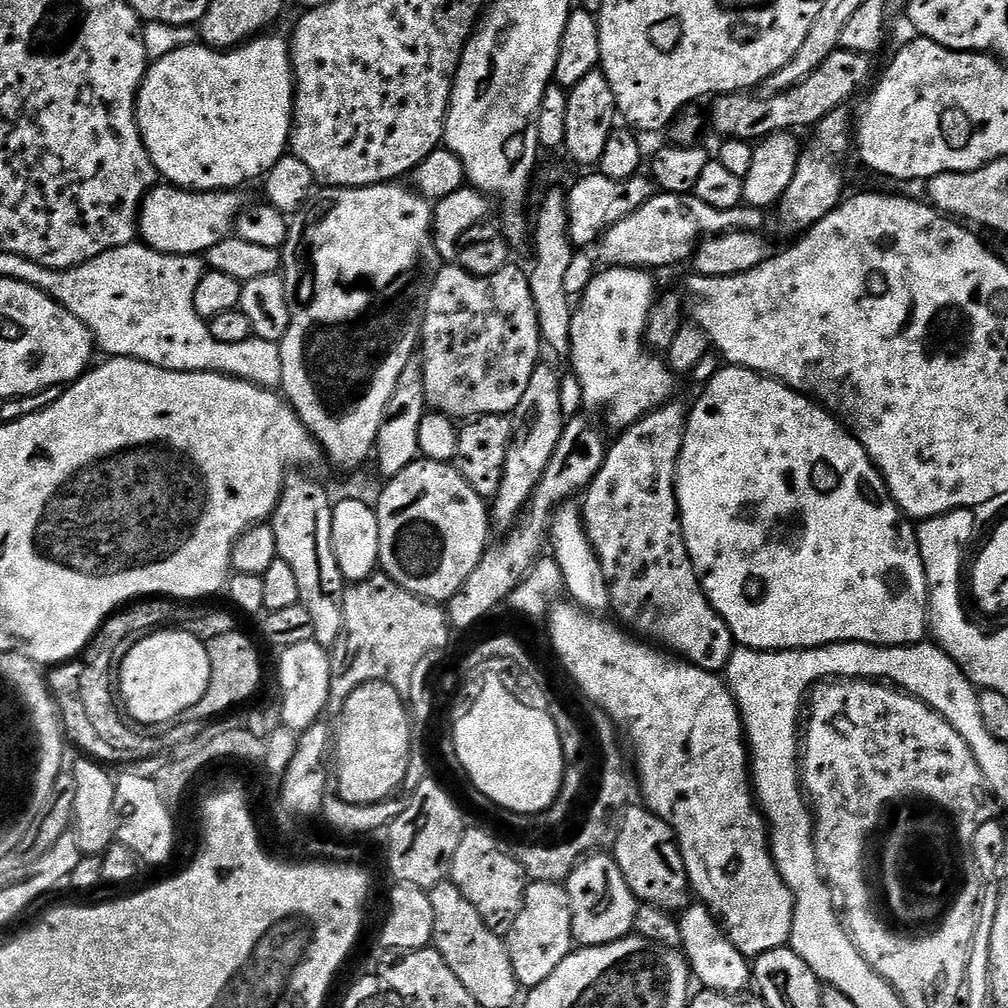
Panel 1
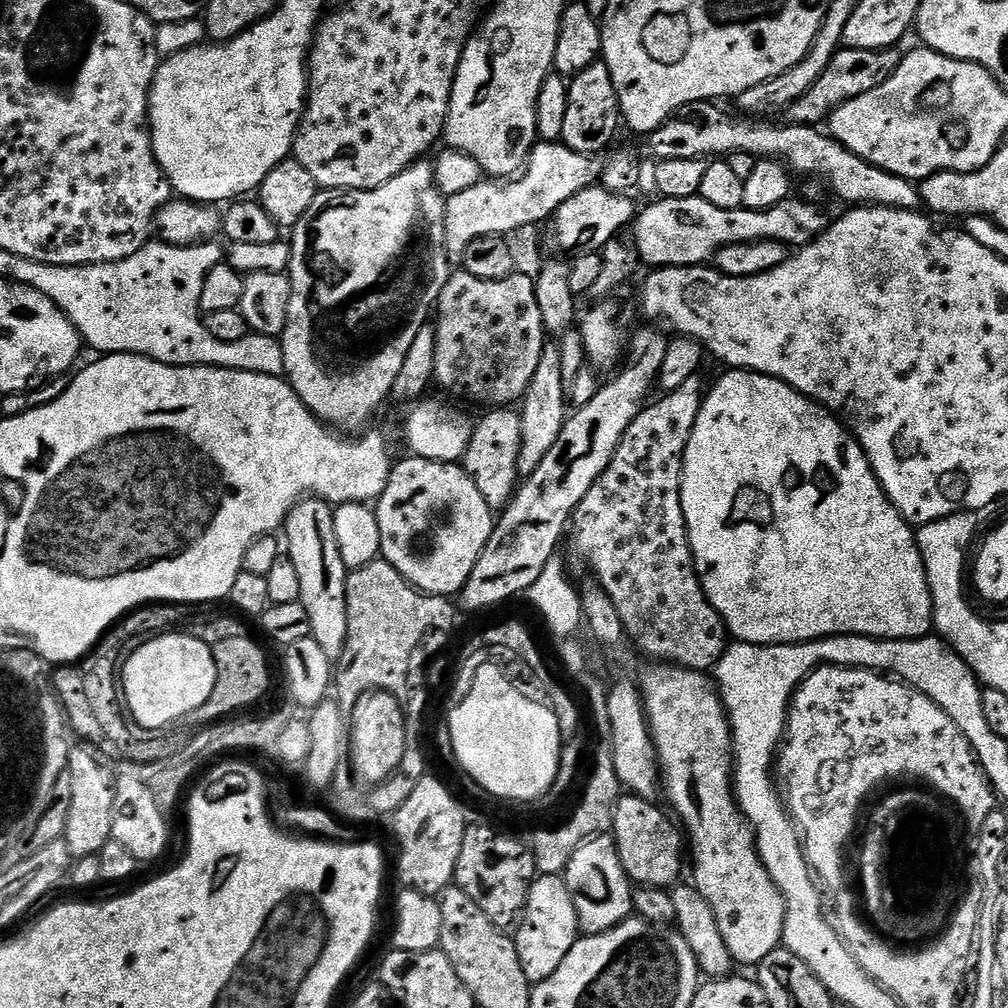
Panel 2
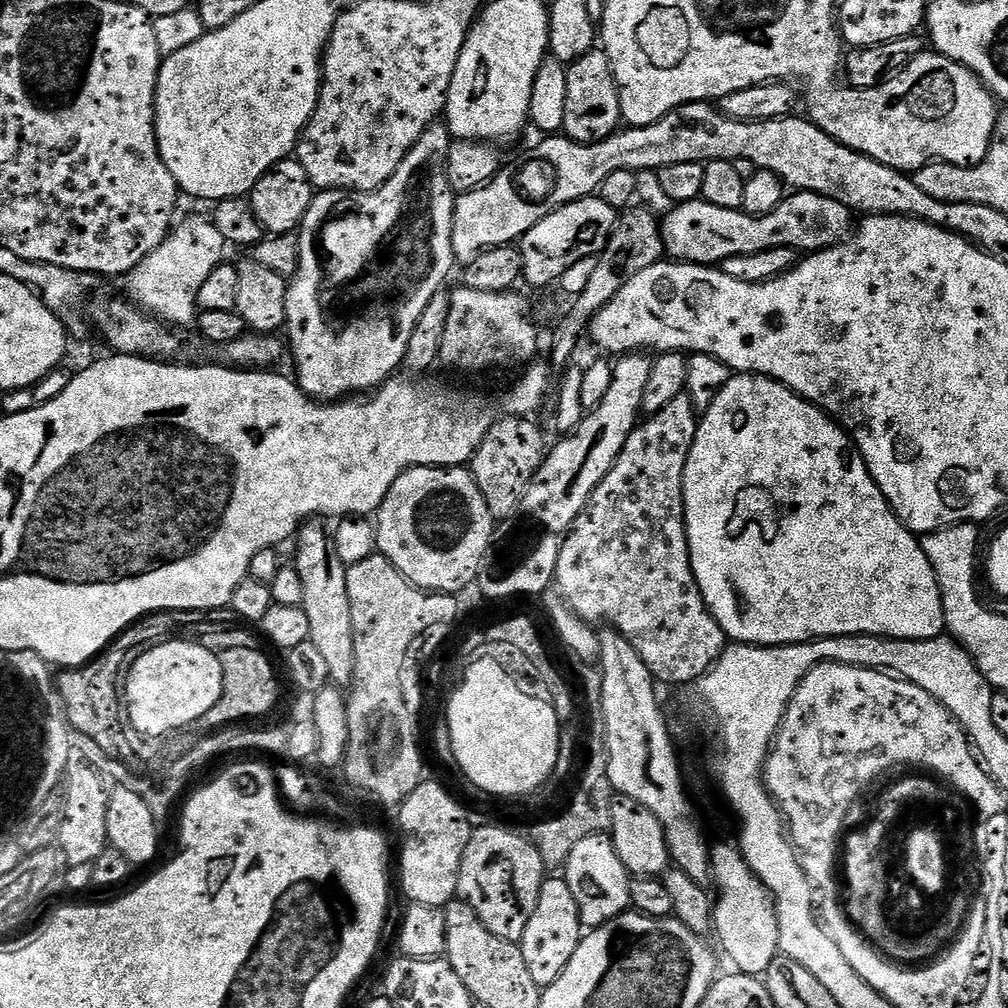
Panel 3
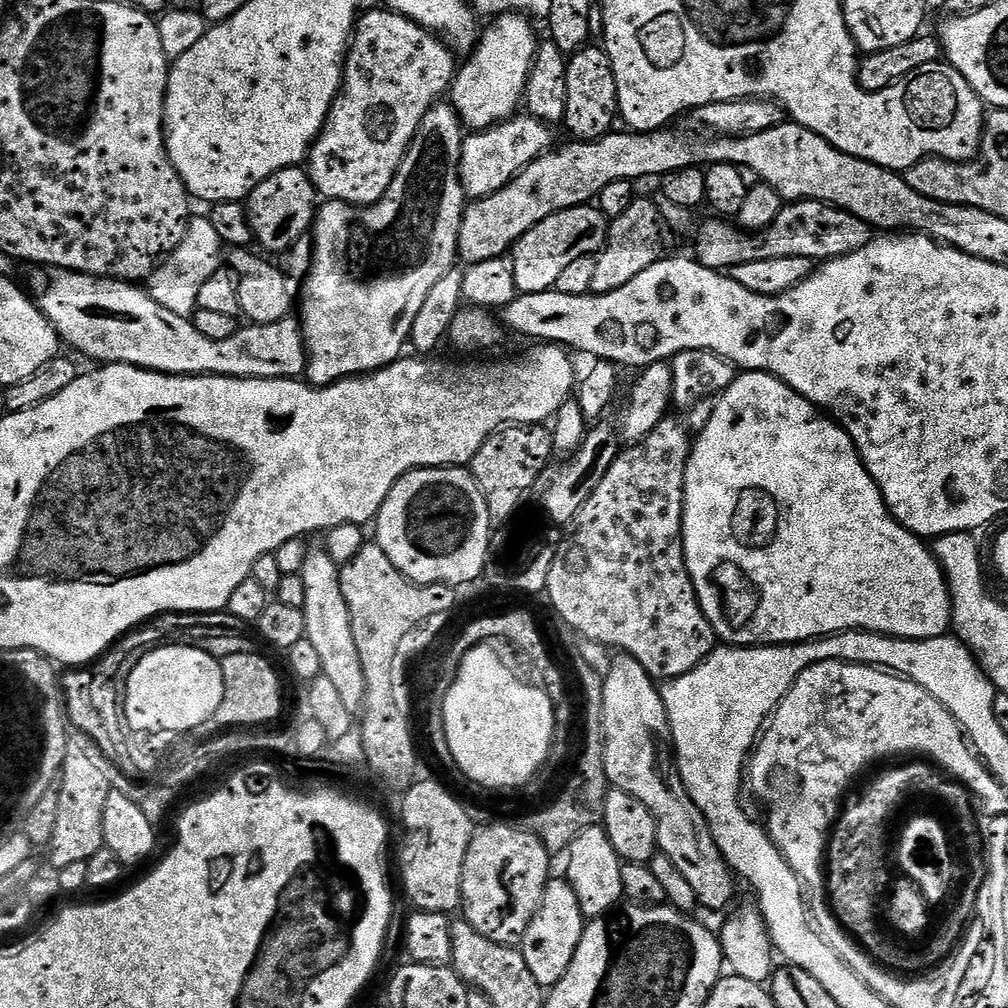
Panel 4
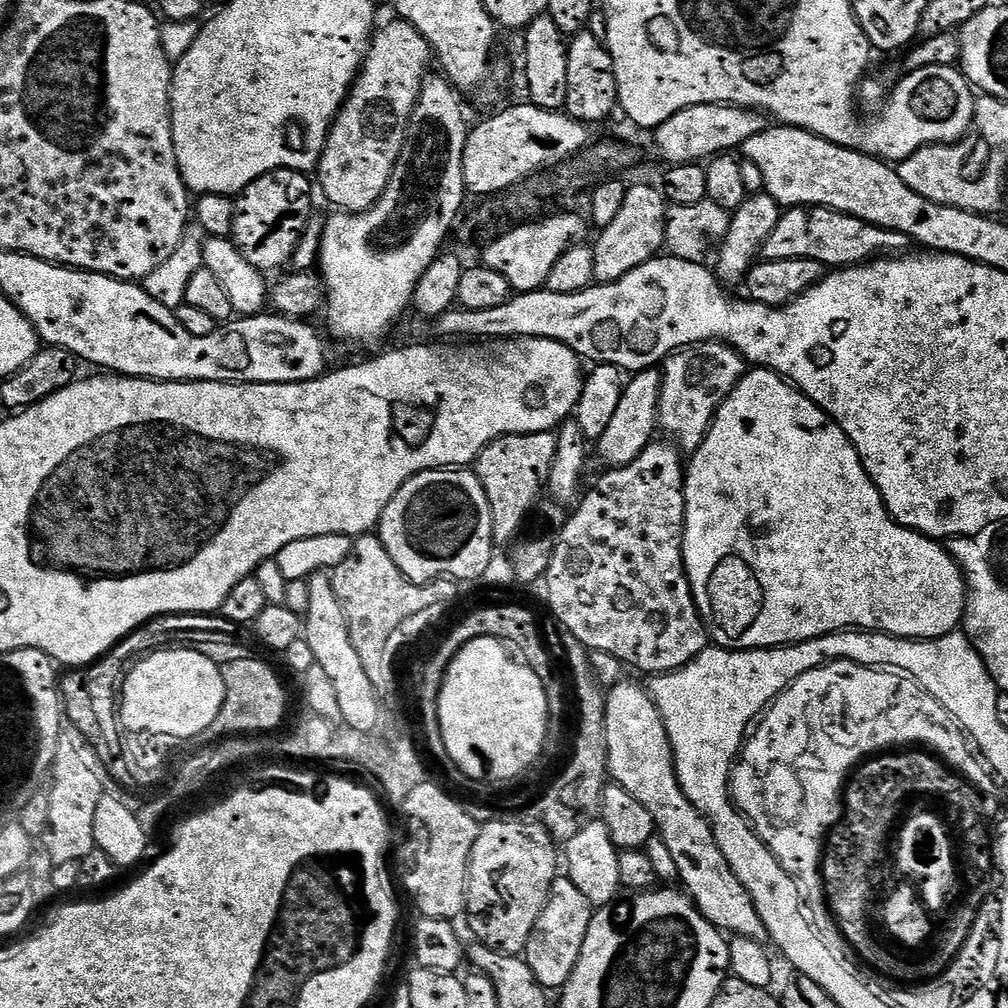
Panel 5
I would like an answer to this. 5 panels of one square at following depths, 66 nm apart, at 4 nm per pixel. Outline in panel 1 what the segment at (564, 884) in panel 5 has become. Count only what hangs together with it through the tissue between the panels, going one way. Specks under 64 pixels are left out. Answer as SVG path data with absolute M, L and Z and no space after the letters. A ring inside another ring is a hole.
M541 880L529 883L522 910L507 929L506 943L521 989L531 990L546 982L546 978L550 978L550 974L554 974L574 950L572 903L567 887L563 883L551 884Z

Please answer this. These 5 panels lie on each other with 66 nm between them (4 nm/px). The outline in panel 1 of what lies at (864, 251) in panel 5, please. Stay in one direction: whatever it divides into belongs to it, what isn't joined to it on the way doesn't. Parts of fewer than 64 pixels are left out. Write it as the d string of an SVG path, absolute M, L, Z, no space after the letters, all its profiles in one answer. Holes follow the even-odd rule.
M660 192L652 197L634 214L626 214L622 222L604 233L598 244L598 256L605 265L613 268L643 268L657 270L671 264L691 261L700 241L710 236L720 236L724 232L758 232L765 226L765 213L759 208L741 206L730 210L718 210L706 206L702 198L695 194L679 196L673 192Z

